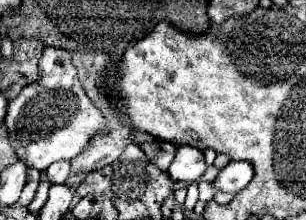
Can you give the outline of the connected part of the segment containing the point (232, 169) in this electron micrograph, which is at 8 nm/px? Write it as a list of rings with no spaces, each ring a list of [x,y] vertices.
[[[230,161],[220,175],[216,177],[216,185],[220,191],[230,191],[230,193],[238,193],[240,189],[244,189],[250,181],[252,181],[254,169],[252,163],[248,161]]]

